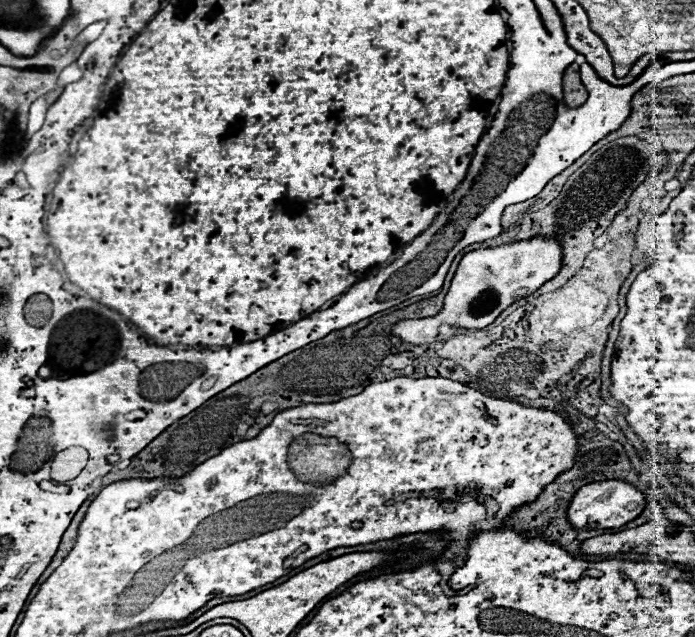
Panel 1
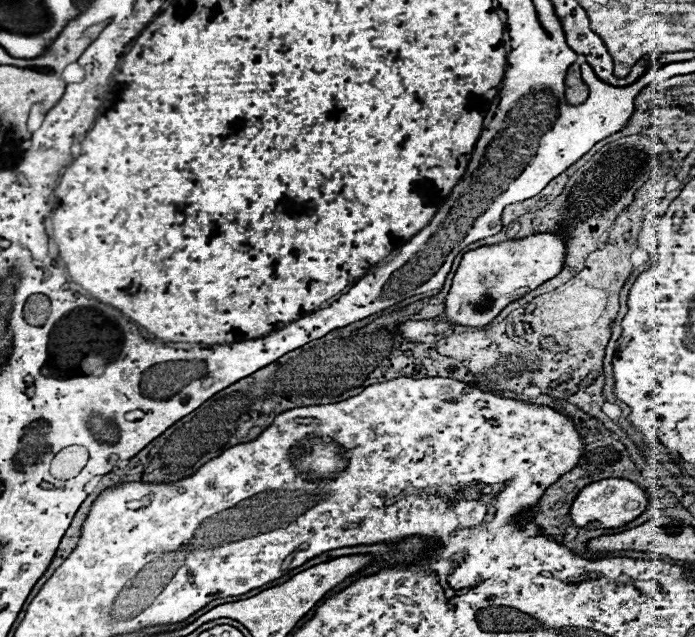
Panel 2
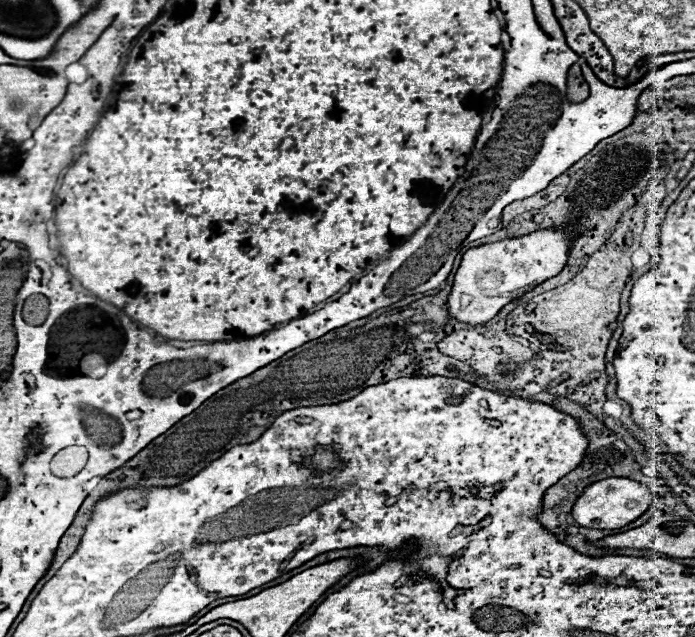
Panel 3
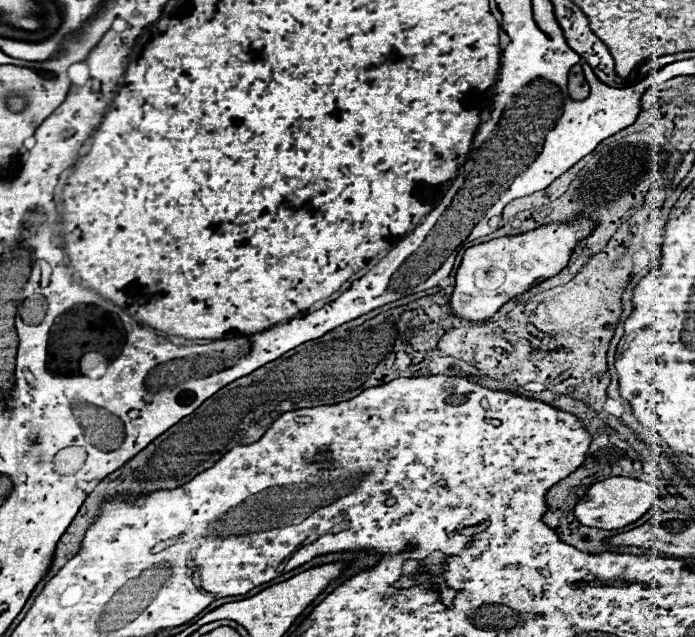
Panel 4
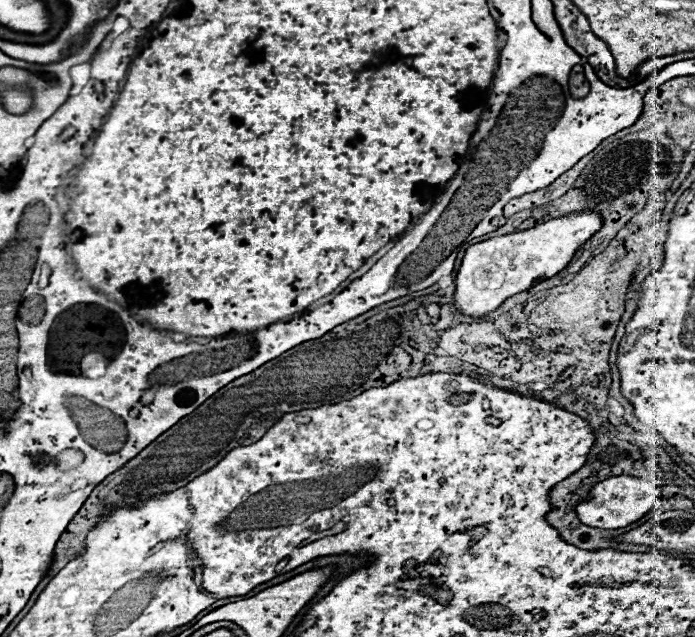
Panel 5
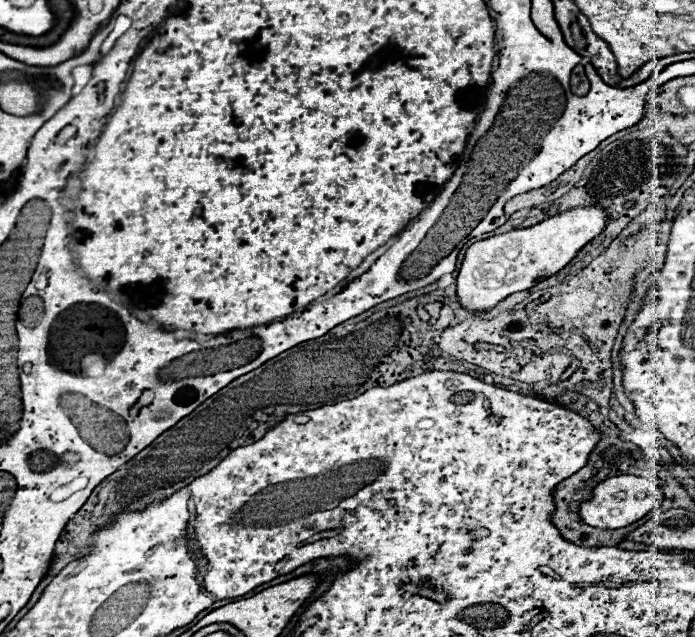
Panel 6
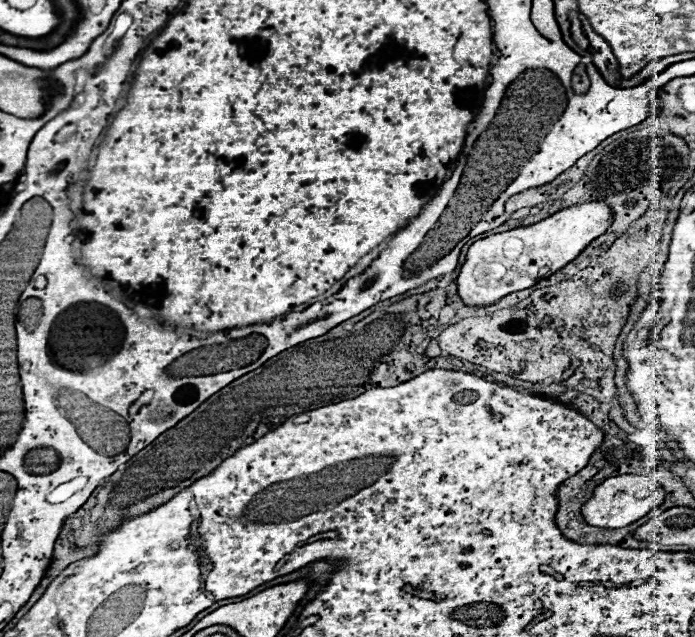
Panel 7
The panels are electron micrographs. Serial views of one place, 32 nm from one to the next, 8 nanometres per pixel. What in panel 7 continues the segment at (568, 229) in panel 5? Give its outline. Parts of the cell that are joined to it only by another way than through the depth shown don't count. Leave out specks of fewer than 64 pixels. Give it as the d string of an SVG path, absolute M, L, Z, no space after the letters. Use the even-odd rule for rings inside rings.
M592 200L562 208L536 224L482 238L474 242L466 254L466 262L460 268L458 276L458 294L470 306L486 306L506 294L532 288L540 278L544 278L546 266L548 276L564 268L592 240L602 236L612 222L614 212L610 210L610 206L602 200Z

